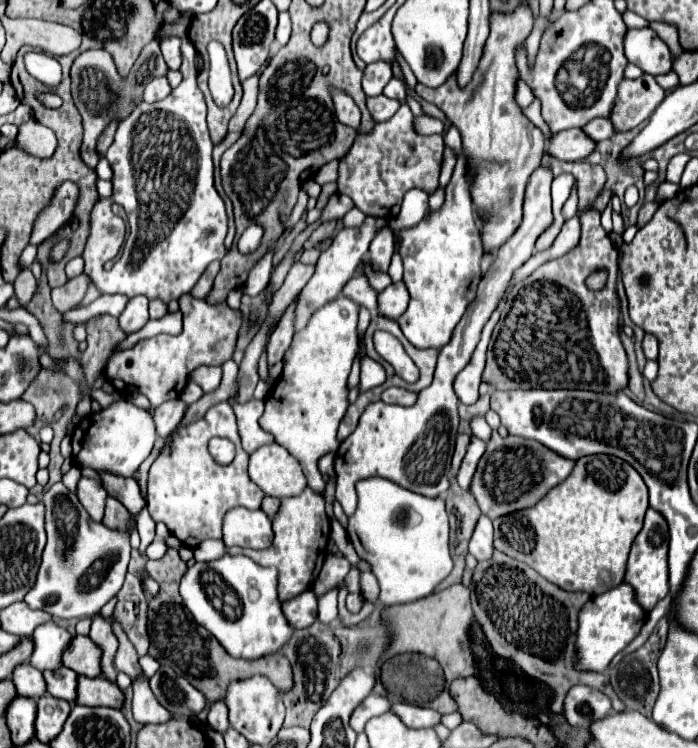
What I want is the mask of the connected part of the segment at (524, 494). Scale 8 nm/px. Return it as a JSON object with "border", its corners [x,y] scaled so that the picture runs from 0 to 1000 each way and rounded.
{"border":[[[705,578],[699,599],[688,612],[685,628],[679,634],[673,658],[679,660],[691,687],[711,695],[728,684],[742,684],[771,674],[797,647],[817,636],[822,620],[825,615],[797,607],[768,588],[754,588],[745,583],[719,586],[713,578]]]}

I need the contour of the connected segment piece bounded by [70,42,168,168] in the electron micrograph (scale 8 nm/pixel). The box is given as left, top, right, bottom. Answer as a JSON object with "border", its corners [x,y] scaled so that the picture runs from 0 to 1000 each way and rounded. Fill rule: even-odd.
{"border":[[[215,56],[201,78],[195,80],[195,86],[189,88],[189,94],[183,96],[183,102],[172,102],[172,96],[166,96],[163,80],[155,70],[149,67],[126,67],[117,70],[106,86],[103,86],[103,128],[109,136],[109,144],[117,152],[120,160],[120,193],[115,198],[117,203],[117,214],[126,222],[138,222],[146,211],[143,203],[138,203],[138,190],[143,184],[143,179],[152,174],[152,168],[163,160],[178,160],[181,155],[186,155],[186,150],[203,136],[203,123],[206,123],[206,112],[212,112],[212,107],[218,107],[221,102],[232,102],[241,94],[235,78],[229,75],[229,64],[226,56]],[[143,136],[155,136],[155,147],[143,147]]]}

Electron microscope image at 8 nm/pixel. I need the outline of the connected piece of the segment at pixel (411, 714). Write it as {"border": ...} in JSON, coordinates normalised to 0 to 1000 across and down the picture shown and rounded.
{"border":[[[562,941],[562,952],[567,952],[573,963],[587,973],[622,973],[633,965],[630,963],[633,957],[619,947],[602,947],[590,941]]]}

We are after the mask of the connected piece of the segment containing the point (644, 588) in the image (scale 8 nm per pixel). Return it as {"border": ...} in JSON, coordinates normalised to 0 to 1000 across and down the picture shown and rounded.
{"border":[[[934,676],[926,684],[923,706],[908,722],[894,778],[905,781],[905,786],[911,789],[911,799],[917,802],[917,810],[923,810],[926,816],[934,816],[937,807],[960,791],[957,789],[957,698],[951,695],[951,690],[946,690],[946,684],[934,682]]]}

